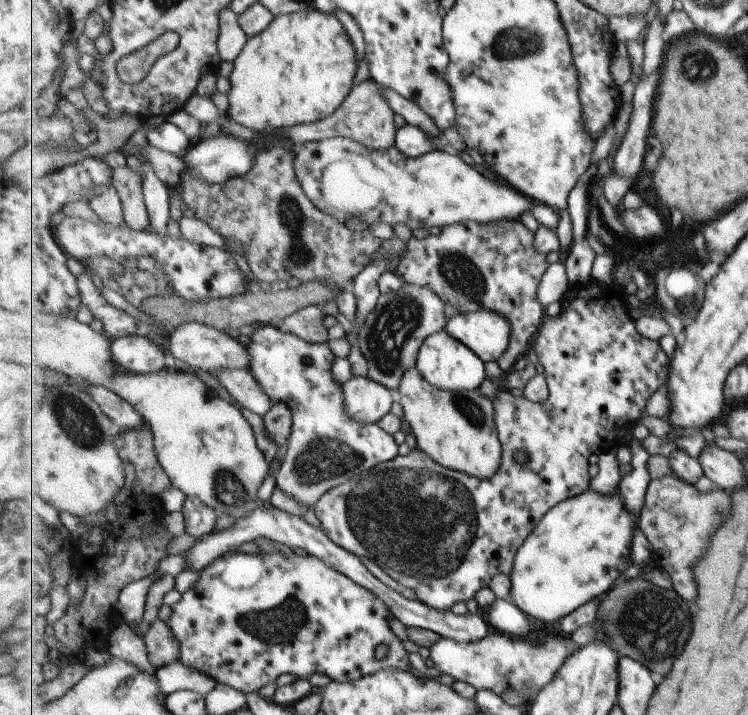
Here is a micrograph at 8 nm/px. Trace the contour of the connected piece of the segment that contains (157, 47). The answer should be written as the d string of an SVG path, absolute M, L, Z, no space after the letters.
M169 30L139 51L126 55L118 63L118 76L126 84L140 84L159 58L171 53L180 44L180 35Z

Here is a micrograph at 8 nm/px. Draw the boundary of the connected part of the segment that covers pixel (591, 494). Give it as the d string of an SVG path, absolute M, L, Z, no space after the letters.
M590 488L581 495L565 500L548 513L537 524L536 531L517 552L514 570L510 576L512 583L512 603L529 617L545 624L553 624L569 616L577 608L597 596L609 592L617 578L631 566L631 540L633 540L635 520L625 510L621 496L603 496Z

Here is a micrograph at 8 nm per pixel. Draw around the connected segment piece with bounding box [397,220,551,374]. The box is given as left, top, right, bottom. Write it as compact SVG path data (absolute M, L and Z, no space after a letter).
M521 220L501 221L483 225L465 221L444 227L438 236L428 236L423 240L411 238L406 254L401 258L397 272L405 283L431 288L440 298L456 309L457 314L490 311L503 316L511 326L508 350L497 360L504 374L511 370L515 360L527 350L531 338L539 330L545 310L539 298L540 283L551 265L547 264L545 254L535 248L535 233L531 232Z

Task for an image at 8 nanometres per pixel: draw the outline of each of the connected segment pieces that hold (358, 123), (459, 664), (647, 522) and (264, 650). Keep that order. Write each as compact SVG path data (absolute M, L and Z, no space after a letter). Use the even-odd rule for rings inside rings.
M373 78L365 80L362 84L355 85L352 88L348 99L332 116L311 124L281 129L285 134L281 138L290 138L295 146L309 145L329 137L342 137L355 140L371 151L387 151L395 146L398 129L395 128L395 120L393 120L393 113L395 112L389 107L388 101L385 101L382 88L381 82L377 82Z
M497 632L477 643L461 643L448 637L442 637L431 649L430 658L437 668L445 675L450 675L456 681L464 681L473 686L477 692L482 689L490 689L497 695L505 690L513 688L521 694L527 694L529 698L535 698L546 688L560 671L560 667L567 658L580 647L569 638L569 635L559 636L547 632L547 646L545 646L545 632L531 636L529 642L523 638L511 638L508 635ZM529 680L531 680L531 692L529 692Z
M655 476L649 484L647 504L641 514L641 528L653 544L655 560L659 560L660 570L665 570L675 582L675 590L689 600L697 602L699 588L695 582L695 564L701 556L711 548L711 538L723 526L723 522L731 516L731 496L725 490L713 490L701 494L694 485L685 483L675 476Z
M234 551L226 556L220 557L212 564L209 564L200 572L198 581L192 588L181 594L181 600L171 606L171 617L166 624L169 626L171 633L178 639L180 645L179 661L184 666L189 666L198 672L206 673L211 676L218 684L231 686L243 693L255 693L264 690L269 682L275 682L281 674L294 674L300 679L309 679L314 673L322 673L329 676L332 681L347 683L350 681L360 680L382 669L401 669L408 671L411 669L407 650L403 648L401 640L393 634L389 628L387 616L392 615L389 608L376 598L368 589L362 588L359 584L353 583L347 576L339 573L336 569L330 568L324 561L321 561L314 555L308 556L282 556L281 554L265 554L260 552L252 554L242 551ZM385 646L386 655L383 659L377 657L378 649Z

